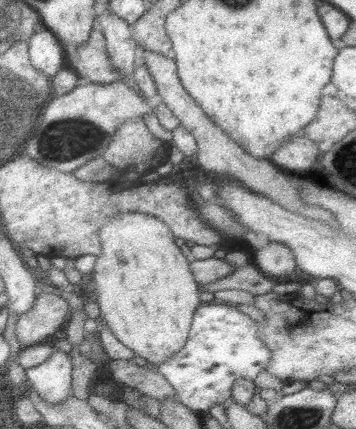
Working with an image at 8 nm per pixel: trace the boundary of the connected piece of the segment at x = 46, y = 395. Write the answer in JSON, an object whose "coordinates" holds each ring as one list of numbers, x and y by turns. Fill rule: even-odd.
{"coordinates":[[54,351,44,363,26,371,26,385,34,387,38,395,56,405,72,397,72,363,68,353]]}

